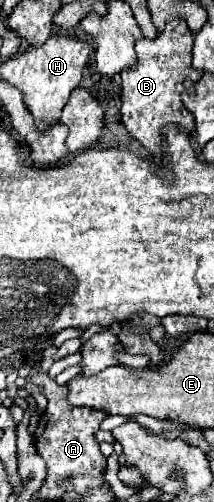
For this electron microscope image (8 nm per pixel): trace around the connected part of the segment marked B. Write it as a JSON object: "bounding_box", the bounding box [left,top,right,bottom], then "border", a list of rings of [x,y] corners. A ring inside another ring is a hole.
{"bounding_box":[121,19,193,159],"border":[[[183,19],[167,23],[165,31],[157,33],[155,39],[137,39],[137,63],[131,69],[121,71],[121,117],[127,131],[149,149],[155,159],[161,157],[161,127],[175,123],[187,131],[193,131],[193,117],[181,103],[183,81],[189,77],[193,49],[193,33],[187,29]]]}

